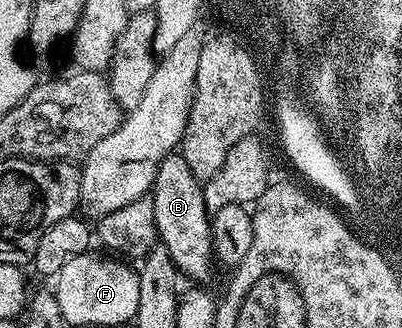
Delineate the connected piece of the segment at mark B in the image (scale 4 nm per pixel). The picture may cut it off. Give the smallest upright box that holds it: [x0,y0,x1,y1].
[151,152,215,284]

